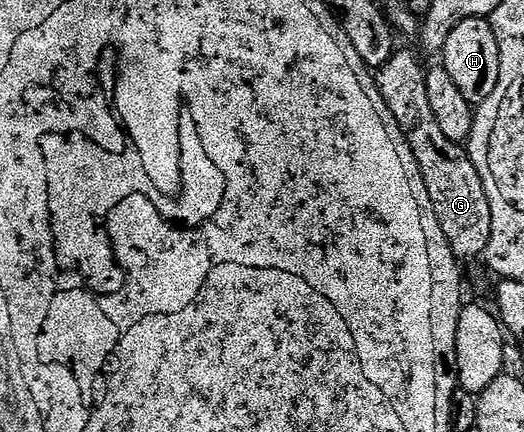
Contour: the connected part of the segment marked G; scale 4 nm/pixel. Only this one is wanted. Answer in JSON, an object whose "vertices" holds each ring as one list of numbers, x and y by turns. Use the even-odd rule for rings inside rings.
{"vertices":[[398,49,375,70,374,76,382,99,386,99,386,107,390,107,390,115,394,115,406,143,410,143,410,151,414,151,434,215,438,215,442,235,446,235,452,254,457,259,479,258,490,243,490,203,482,179,468,158,467,148,446,139,442,127,438,127,438,119,434,119,434,110,430,108,430,99,426,95,424,66,412,52]]}

